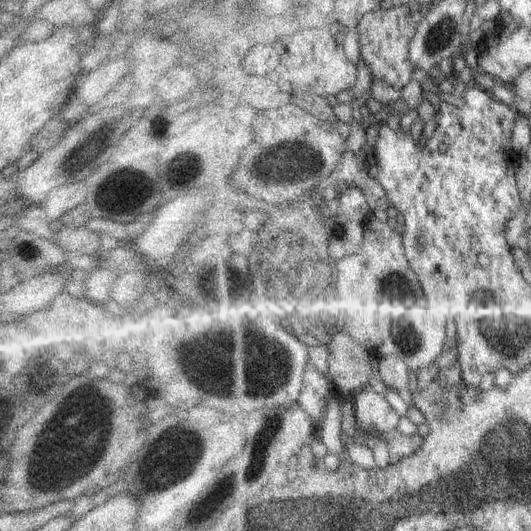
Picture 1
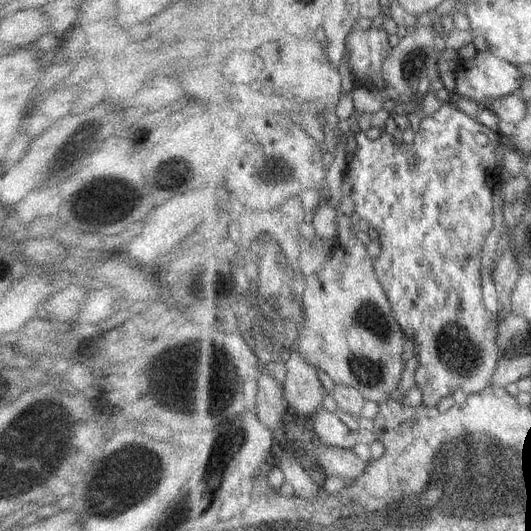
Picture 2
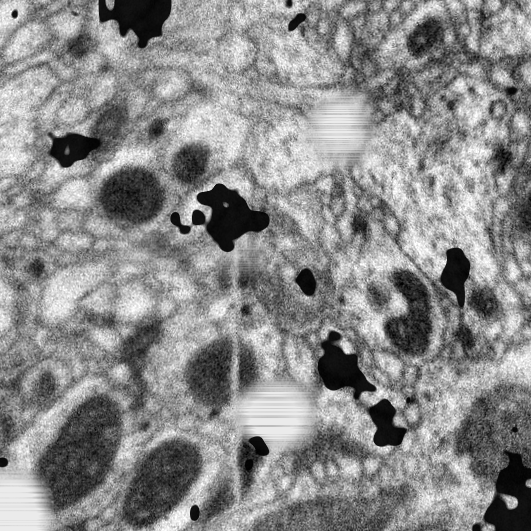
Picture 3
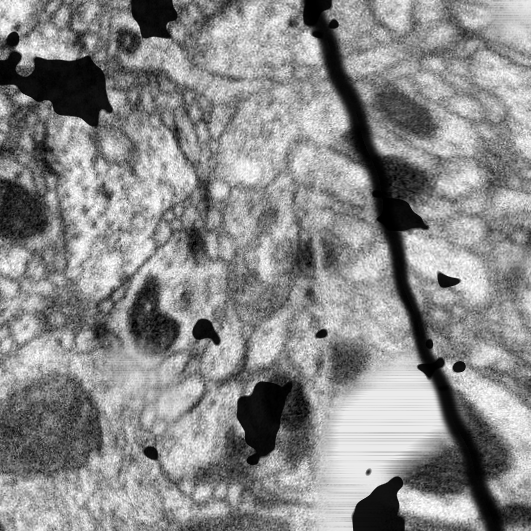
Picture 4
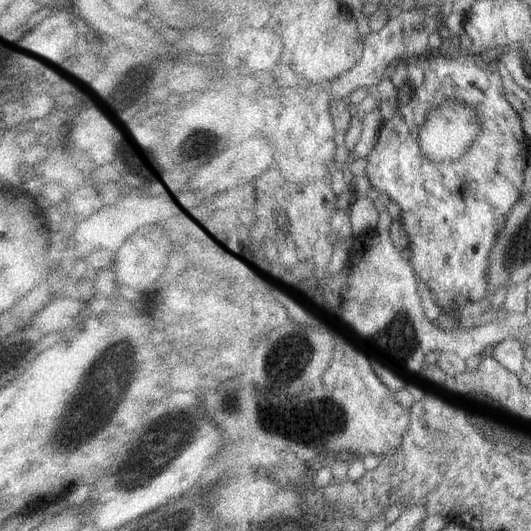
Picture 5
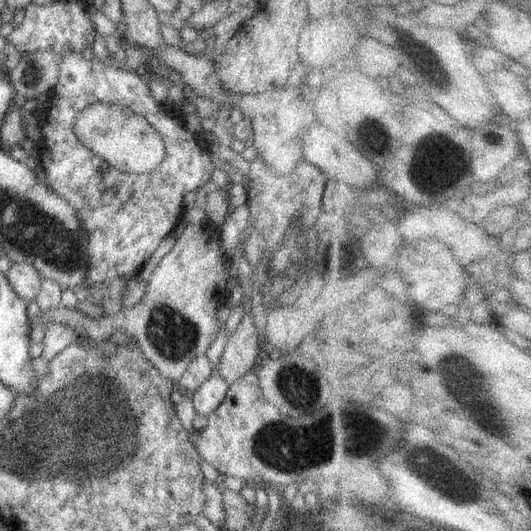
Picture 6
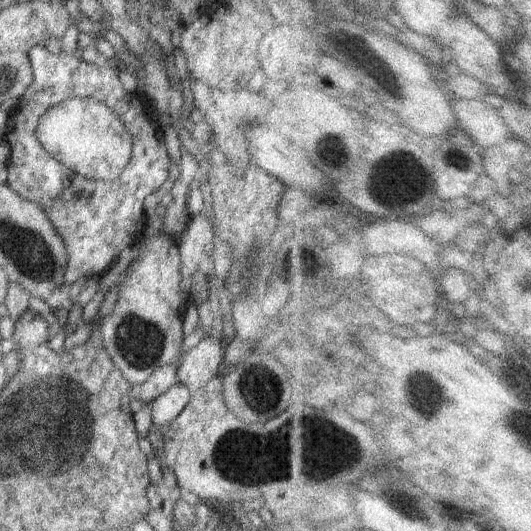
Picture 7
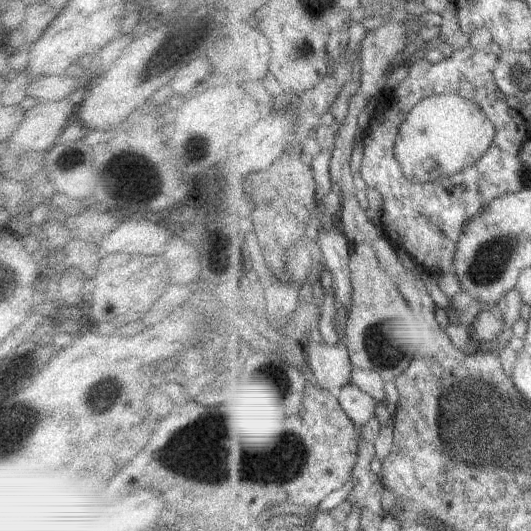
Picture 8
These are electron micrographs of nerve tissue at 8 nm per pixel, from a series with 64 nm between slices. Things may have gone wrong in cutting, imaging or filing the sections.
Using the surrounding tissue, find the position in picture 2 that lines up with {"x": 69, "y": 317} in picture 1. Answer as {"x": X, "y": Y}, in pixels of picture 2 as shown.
{"x": 39, "y": 337}

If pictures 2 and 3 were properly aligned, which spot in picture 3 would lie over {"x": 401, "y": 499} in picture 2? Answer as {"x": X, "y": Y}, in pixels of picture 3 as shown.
{"x": 439, "y": 467}

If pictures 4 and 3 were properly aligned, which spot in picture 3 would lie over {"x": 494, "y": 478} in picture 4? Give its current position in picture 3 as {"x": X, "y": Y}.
{"x": 52, "y": 507}

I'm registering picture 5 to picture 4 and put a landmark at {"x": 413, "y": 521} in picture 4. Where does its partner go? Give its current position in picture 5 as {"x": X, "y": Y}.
{"x": 164, "y": 507}

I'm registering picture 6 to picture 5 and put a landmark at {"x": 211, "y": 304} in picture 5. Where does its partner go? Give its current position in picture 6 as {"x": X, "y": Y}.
{"x": 362, "y": 330}

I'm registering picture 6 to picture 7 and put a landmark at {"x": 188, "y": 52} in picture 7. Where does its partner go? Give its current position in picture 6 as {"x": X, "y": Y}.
{"x": 228, "y": 64}

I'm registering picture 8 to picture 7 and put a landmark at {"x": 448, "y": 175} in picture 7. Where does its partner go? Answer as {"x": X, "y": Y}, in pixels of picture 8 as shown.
{"x": 82, "y": 175}

